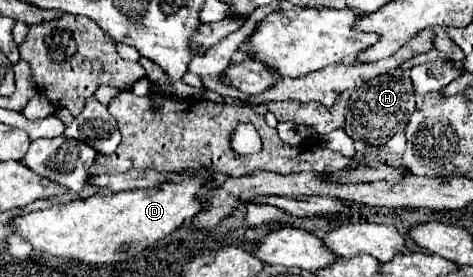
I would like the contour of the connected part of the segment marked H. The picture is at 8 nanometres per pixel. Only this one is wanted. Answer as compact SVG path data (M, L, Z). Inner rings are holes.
M399 68L389 70L381 74L379 78L367 80L361 88L353 90L349 106L347 106L345 132L353 140L363 140L363 142L389 140L391 136L407 128L407 122L413 112L415 112L415 94L413 94L409 72L403 72Z

